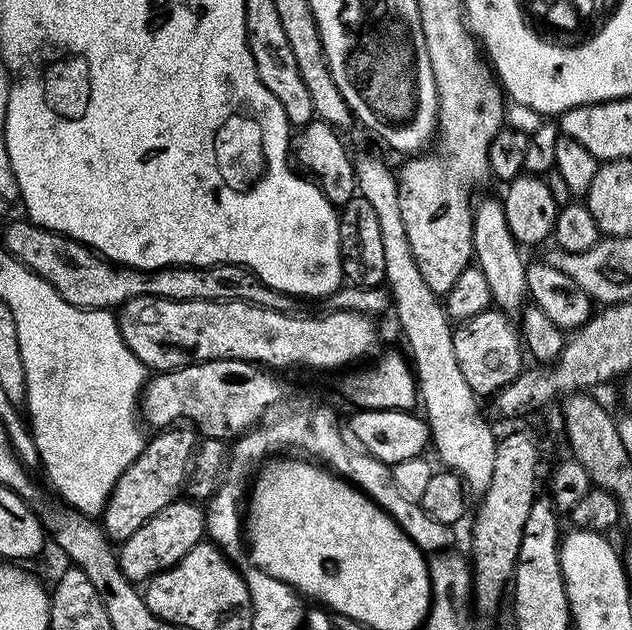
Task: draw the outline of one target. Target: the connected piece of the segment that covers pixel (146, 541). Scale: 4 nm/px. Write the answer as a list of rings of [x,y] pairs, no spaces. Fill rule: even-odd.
[[[177,498],[168,504],[154,518],[150,518],[130,538],[122,541],[118,548],[118,559],[122,574],[133,582],[147,582],[159,572],[173,568],[186,553],[205,539],[205,509],[199,504]]]

